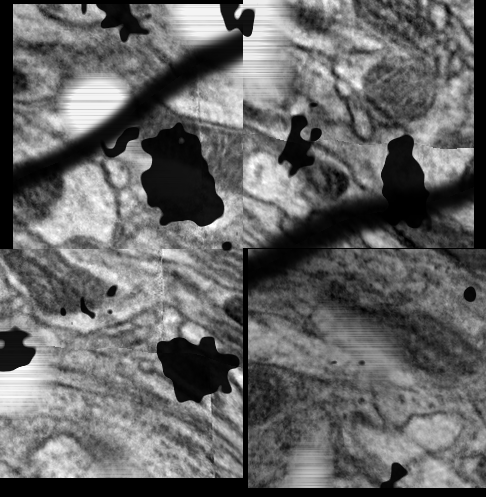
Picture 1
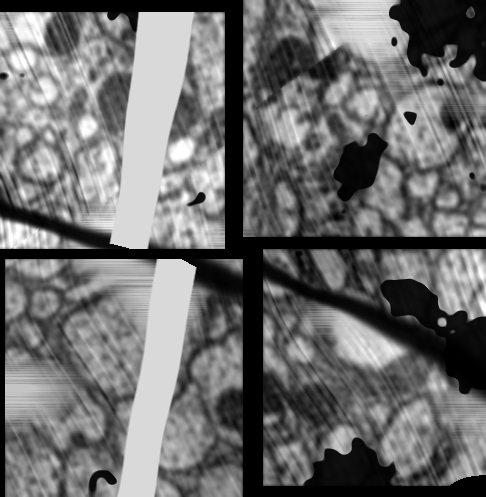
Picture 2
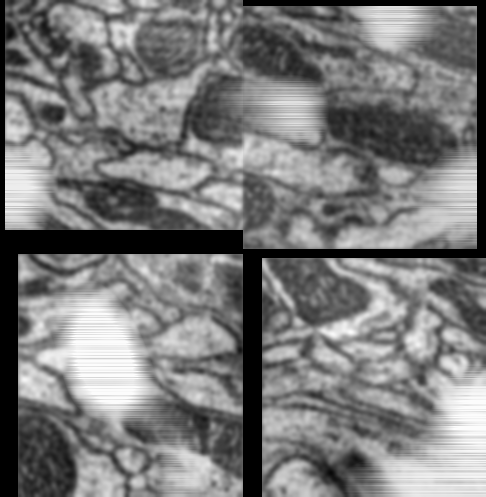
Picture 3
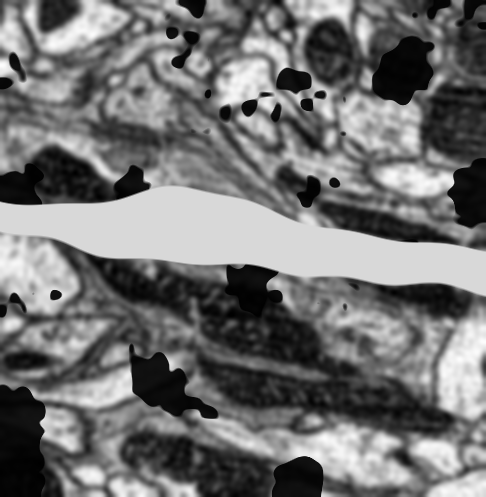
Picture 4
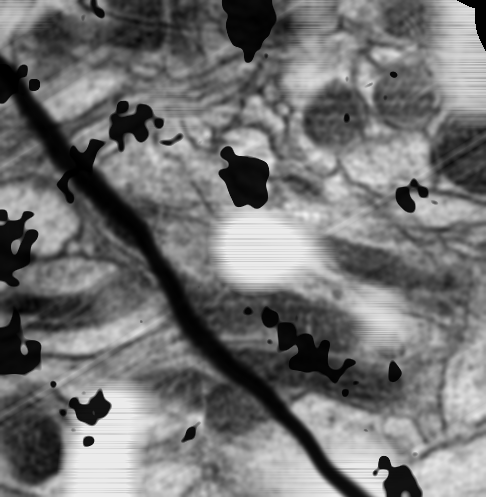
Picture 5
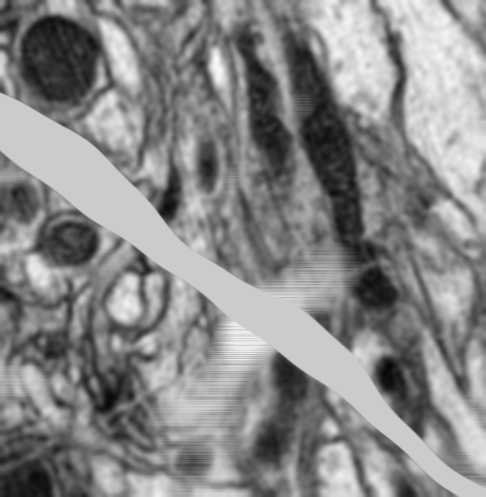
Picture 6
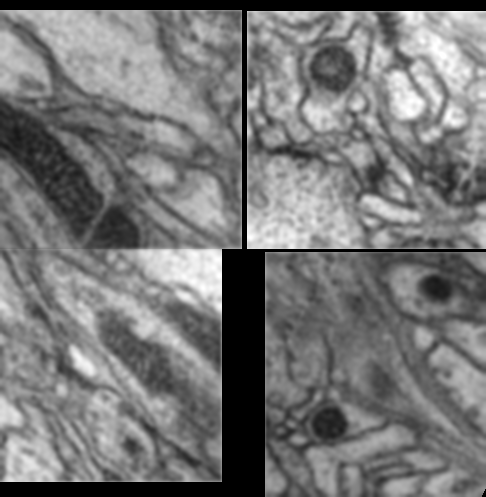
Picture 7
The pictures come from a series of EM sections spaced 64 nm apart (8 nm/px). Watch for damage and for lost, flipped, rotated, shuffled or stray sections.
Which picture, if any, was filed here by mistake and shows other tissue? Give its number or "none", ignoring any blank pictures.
2

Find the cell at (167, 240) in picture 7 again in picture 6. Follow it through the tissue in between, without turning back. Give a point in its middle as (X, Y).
(398, 323)

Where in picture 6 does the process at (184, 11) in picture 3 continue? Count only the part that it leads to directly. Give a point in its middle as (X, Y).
(23, 210)

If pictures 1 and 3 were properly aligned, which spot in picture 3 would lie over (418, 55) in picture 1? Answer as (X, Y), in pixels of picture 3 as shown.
(191, 10)

